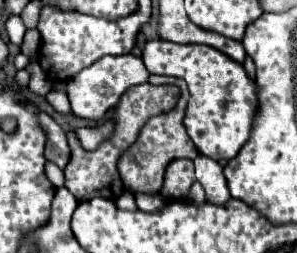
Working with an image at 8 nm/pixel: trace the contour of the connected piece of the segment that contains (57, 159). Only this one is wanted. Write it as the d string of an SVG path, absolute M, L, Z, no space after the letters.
M39 112L39 114L37 114L37 120L39 120L41 130L43 130L45 136L47 136L45 158L47 158L47 160L53 160L59 168L65 168L67 158L69 158L69 146L67 146L65 132L63 132L61 126L59 126L51 116L47 116L45 112Z

